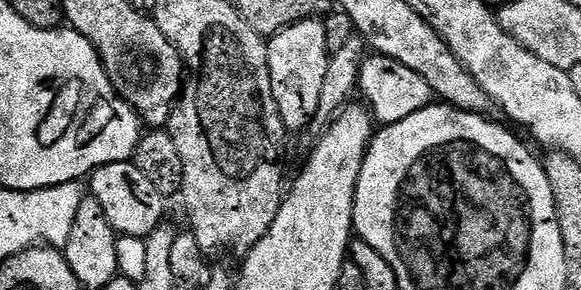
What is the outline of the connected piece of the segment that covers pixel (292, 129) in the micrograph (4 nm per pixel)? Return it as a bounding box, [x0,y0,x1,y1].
[267,19,331,134]

